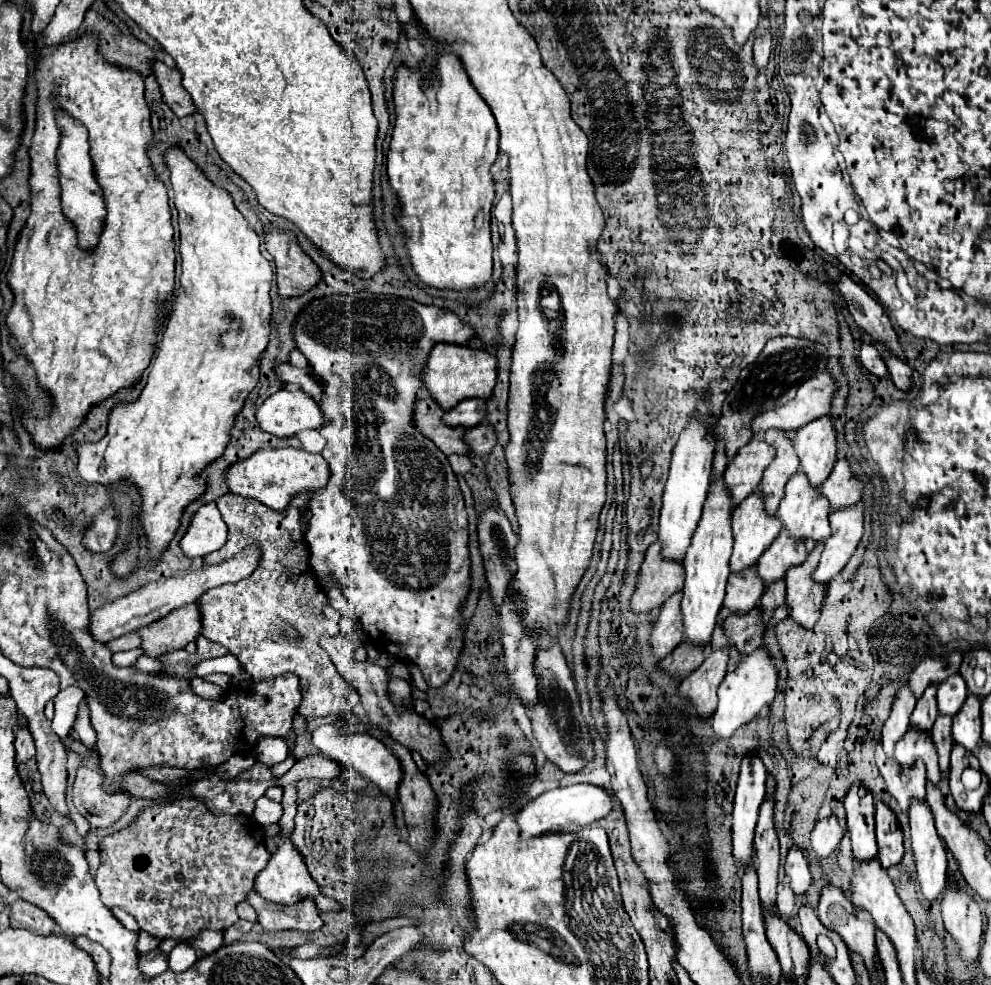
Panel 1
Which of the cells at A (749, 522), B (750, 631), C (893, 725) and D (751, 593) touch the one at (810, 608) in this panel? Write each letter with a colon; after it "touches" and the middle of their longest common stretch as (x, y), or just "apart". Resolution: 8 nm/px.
A: apart
B: apart
C: apart
D: apart

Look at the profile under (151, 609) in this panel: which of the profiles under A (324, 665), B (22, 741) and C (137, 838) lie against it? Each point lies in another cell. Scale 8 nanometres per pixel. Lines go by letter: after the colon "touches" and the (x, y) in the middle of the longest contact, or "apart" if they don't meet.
A: touches (229, 558)
B: apart
C: apart

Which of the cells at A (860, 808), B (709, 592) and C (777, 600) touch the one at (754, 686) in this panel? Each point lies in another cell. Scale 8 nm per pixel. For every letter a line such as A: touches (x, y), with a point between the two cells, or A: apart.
A: apart
B: apart
C: apart

